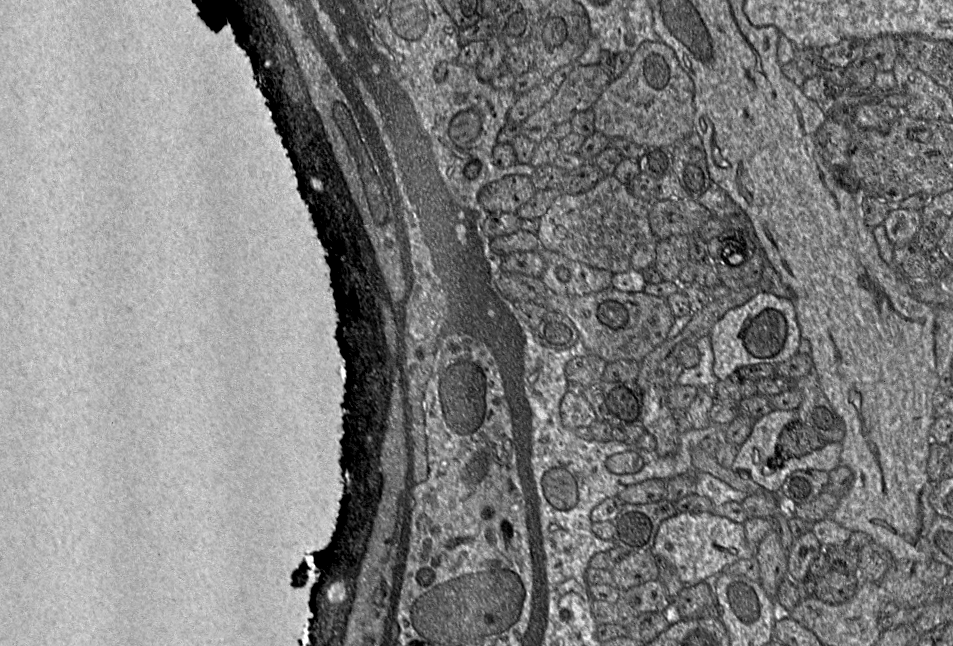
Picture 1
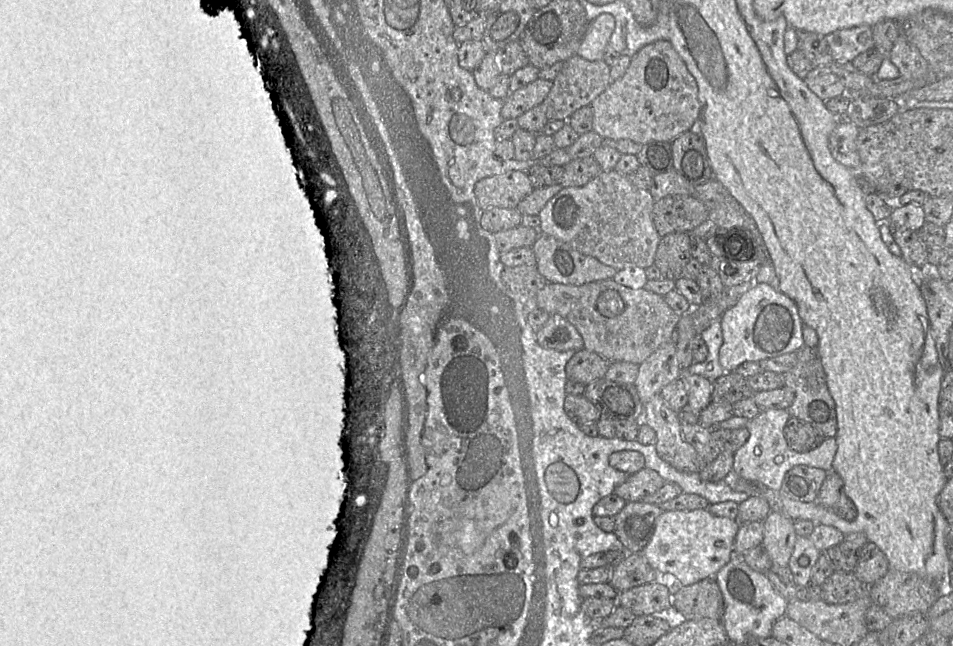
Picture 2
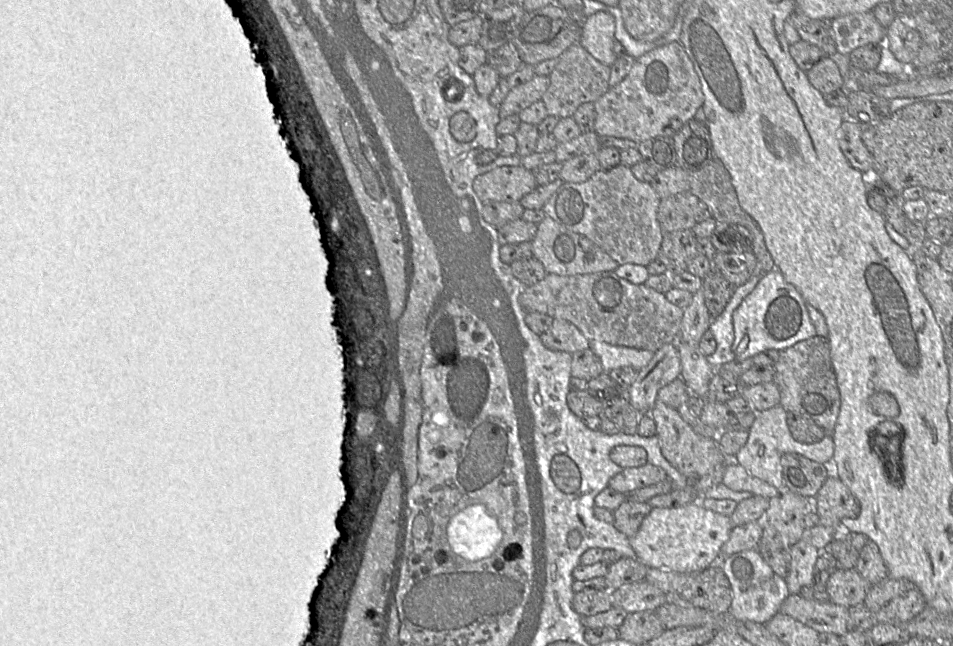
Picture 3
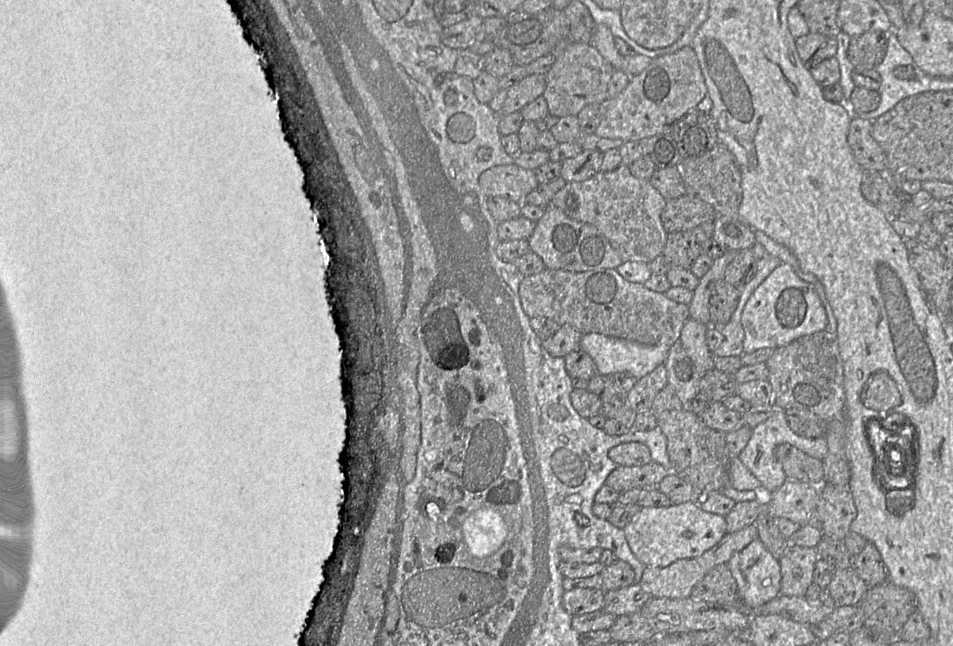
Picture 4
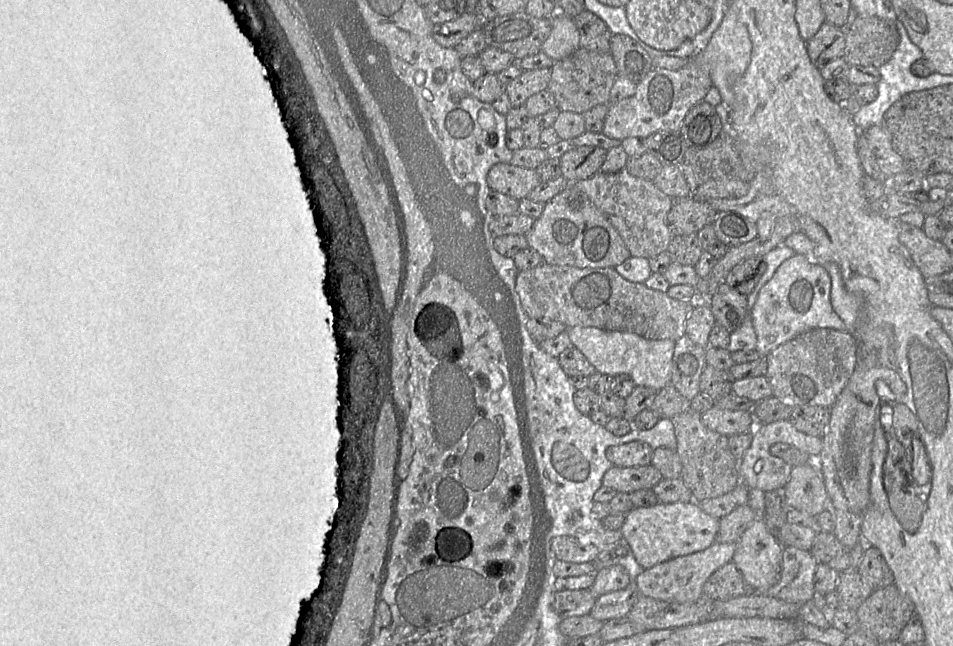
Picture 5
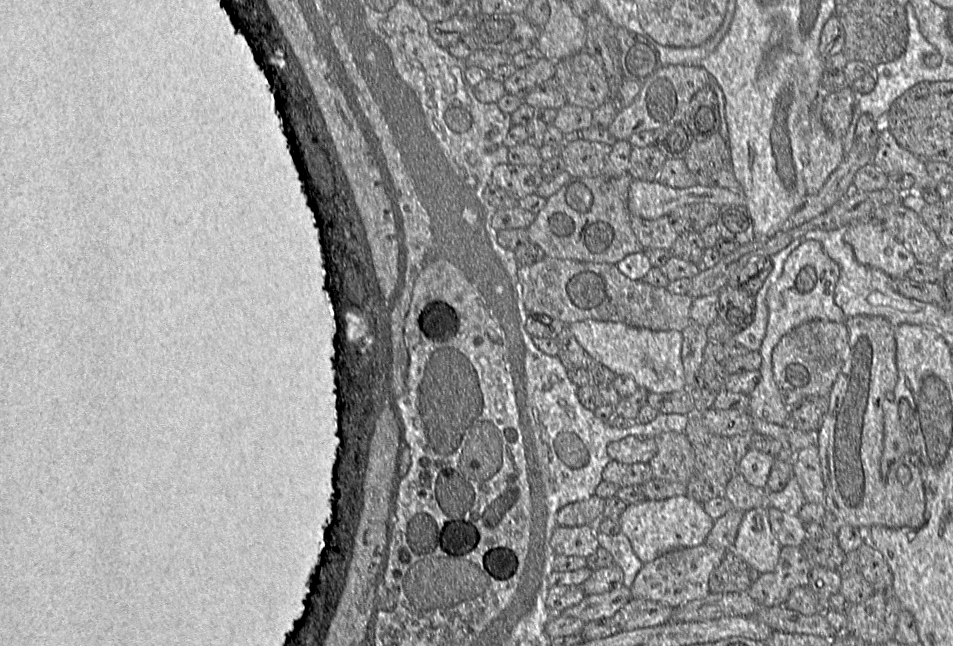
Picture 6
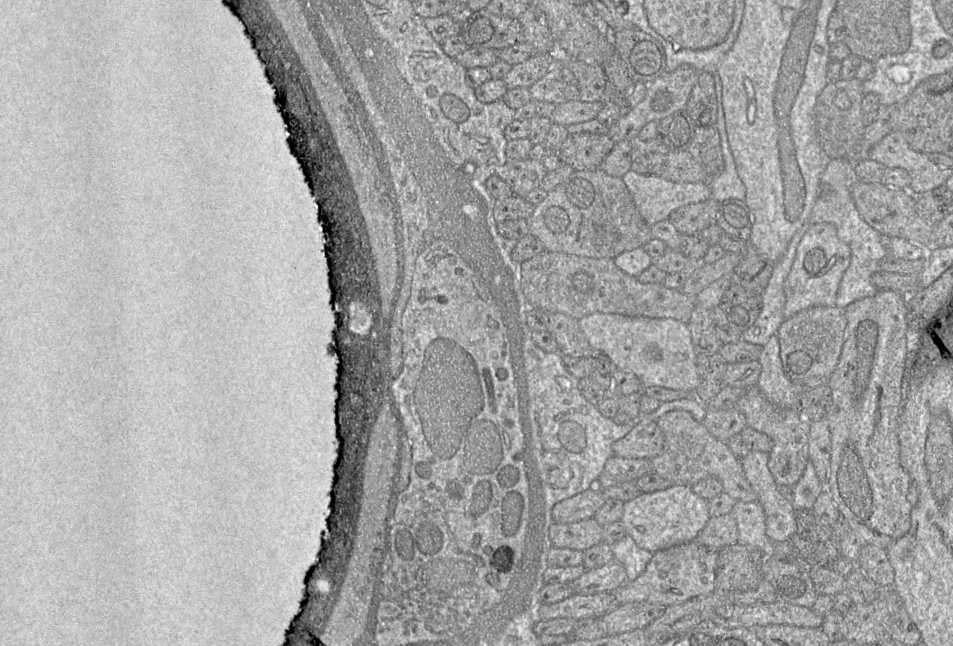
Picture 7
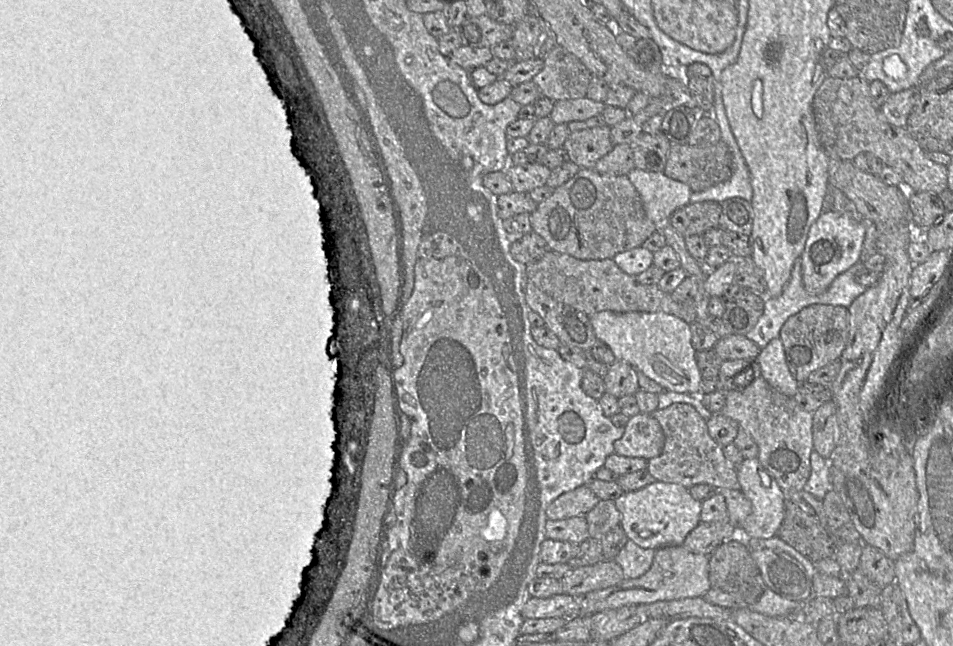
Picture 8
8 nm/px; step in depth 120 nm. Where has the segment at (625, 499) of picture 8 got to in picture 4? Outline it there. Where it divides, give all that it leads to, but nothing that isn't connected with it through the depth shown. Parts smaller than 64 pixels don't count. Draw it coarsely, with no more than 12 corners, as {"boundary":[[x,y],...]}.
{"boundary":[[699,503],[641,508],[623,531],[645,567],[699,557],[727,534]]}

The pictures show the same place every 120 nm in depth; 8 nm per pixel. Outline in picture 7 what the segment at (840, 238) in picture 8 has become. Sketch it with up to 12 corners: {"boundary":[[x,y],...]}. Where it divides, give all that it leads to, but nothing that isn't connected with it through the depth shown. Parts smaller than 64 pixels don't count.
{"boundary":[[812,224],[784,282],[784,319],[835,306],[850,246]]}

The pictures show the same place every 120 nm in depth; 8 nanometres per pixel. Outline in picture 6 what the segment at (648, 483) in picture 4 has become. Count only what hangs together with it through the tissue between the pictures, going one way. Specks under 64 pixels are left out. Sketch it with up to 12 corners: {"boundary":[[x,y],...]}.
{"boundary":[[611,460],[602,479],[618,487],[643,485],[653,478],[649,463]]}

